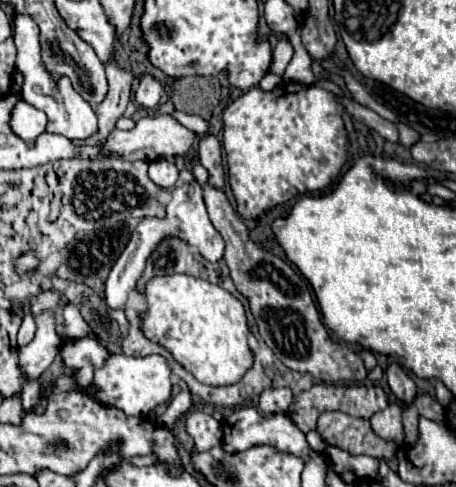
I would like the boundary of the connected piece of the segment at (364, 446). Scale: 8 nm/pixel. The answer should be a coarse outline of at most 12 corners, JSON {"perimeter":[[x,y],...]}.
{"perimeter":[[324,411],[316,431],[328,445],[376,459],[398,447],[366,419]]}

